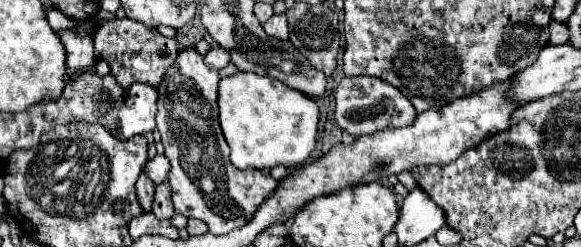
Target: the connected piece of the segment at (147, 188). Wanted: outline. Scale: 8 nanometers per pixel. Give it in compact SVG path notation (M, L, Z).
M142 173L136 181L136 193L138 193L138 199L140 199L140 205L142 209L148 213L152 209L152 195L154 195L154 189L156 185L150 183L150 179L146 179L146 173Z

